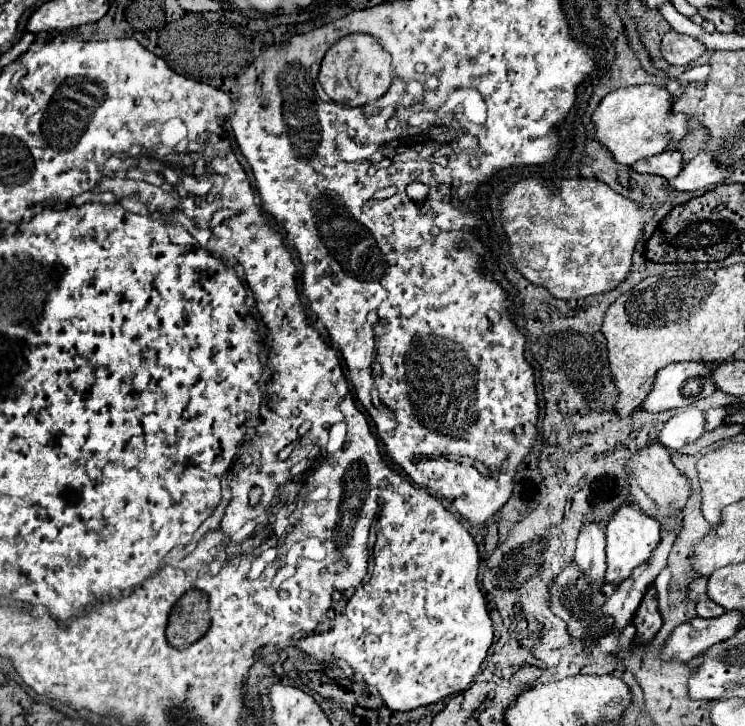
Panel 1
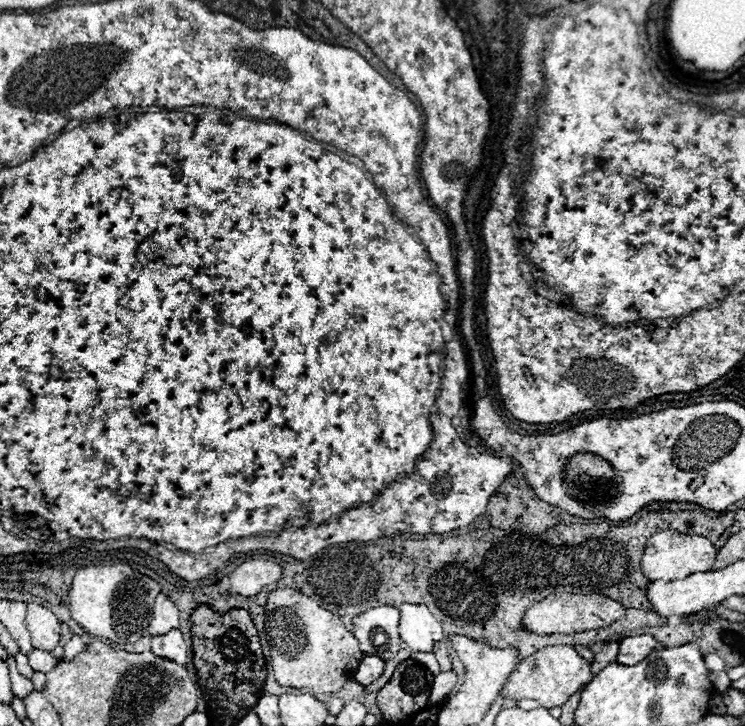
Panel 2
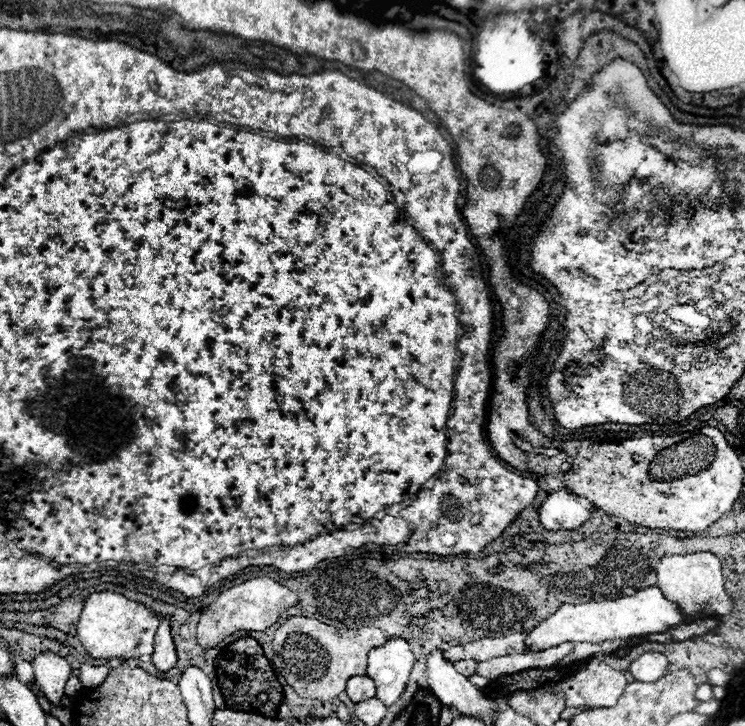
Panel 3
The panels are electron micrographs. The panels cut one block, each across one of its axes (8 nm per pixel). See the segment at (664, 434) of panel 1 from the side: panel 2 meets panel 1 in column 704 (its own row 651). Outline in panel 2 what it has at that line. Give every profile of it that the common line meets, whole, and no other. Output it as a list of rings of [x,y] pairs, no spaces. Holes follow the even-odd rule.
[[[400,604],[400,638],[416,652],[432,652],[436,640],[444,640],[440,622],[424,604]]]

